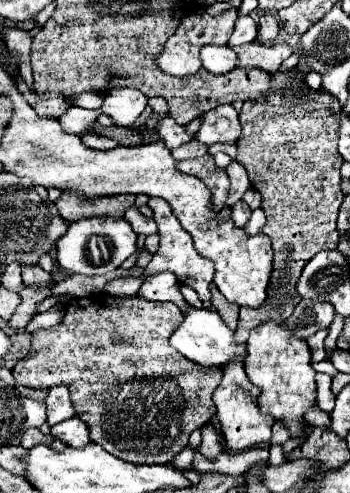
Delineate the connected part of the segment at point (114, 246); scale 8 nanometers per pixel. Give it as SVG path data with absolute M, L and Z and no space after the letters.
M94 216L84 218L80 222L72 222L68 232L56 242L58 264L70 274L106 274L116 270L128 256L136 252L136 236L130 224L124 218L110 216Z

